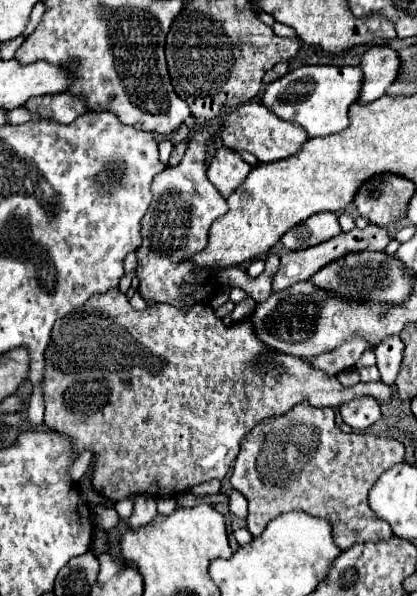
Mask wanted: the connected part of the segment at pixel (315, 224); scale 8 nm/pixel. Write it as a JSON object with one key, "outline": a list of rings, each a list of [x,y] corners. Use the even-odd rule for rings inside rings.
{"outline":[[[321,212],[317,216],[311,216],[309,220],[297,224],[297,228],[291,228],[281,238],[281,242],[285,244],[287,250],[303,250],[309,246],[317,246],[325,240],[331,240],[337,234],[341,234],[337,214]]]}

